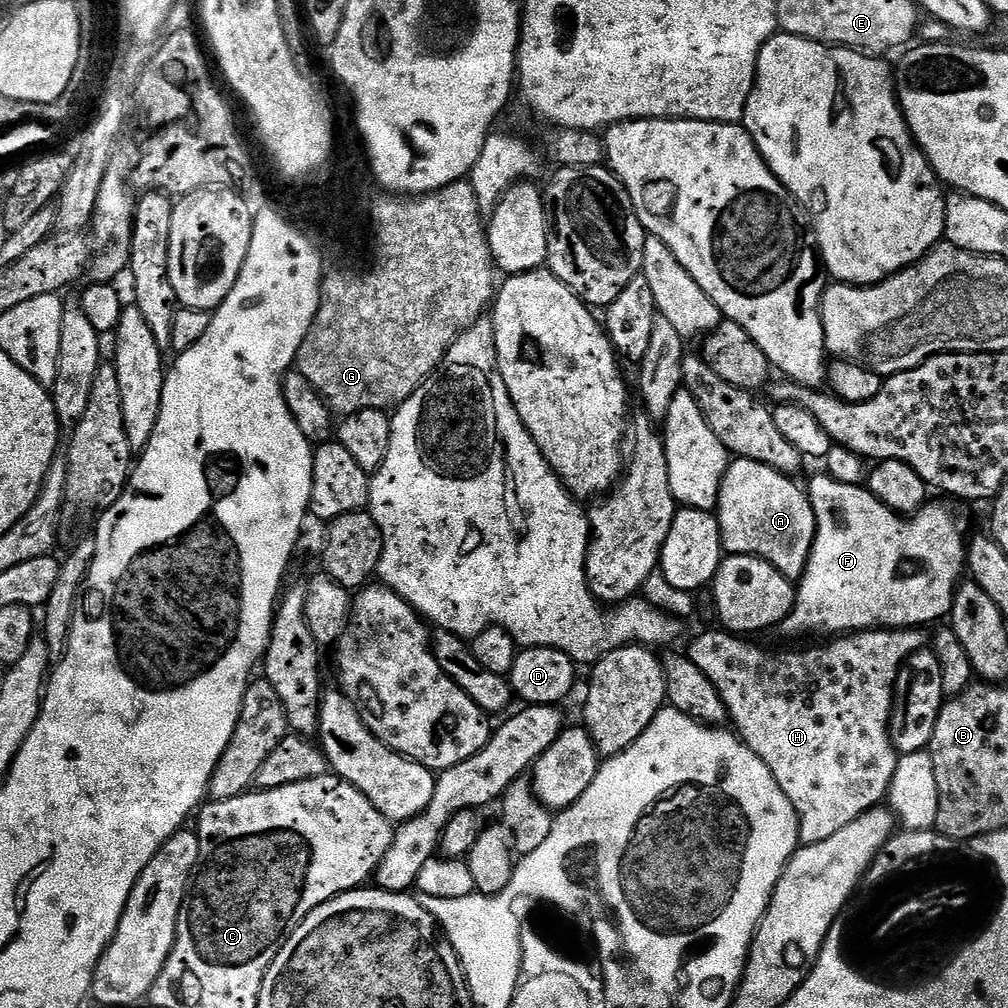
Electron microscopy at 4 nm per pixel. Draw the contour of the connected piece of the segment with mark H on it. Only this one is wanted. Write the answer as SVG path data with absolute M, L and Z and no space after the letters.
M869 628L866 632L854 632L851 634L840 634L829 642L825 648L800 648L797 652L767 652L764 648L759 648L756 644L747 644L747 639L733 634L727 630L720 632L704 632L689 648L686 648L686 654L714 682L714 690L722 698L722 702L728 711L728 720L734 725L735 731L741 740L774 774L782 794L790 798L790 806L794 806L796 817L800 823L800 844L817 844L826 842L826 838L831 838L833 834L838 834L842 826L850 826L854 818L858 818L863 812L869 812L870 809L877 807L887 797L888 787L892 784L892 779L896 773L896 762L898 753L892 745L892 739L888 733L890 721L892 719L892 701L896 690L896 679L900 673L900 668L914 653L925 647L926 636L924 640L923 631L920 628Z

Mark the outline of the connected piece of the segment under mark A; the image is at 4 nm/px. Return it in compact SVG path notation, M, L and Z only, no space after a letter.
M733 459L729 463L726 474L722 478L722 486L720 487L720 497L714 509L716 521L720 524L720 540L724 544L725 553L733 556L757 556L766 562L770 562L779 572L781 572L787 580L793 582L799 581L804 575L809 558L812 557L812 547L814 546L814 538L816 537L816 519L814 518L814 510L812 502L808 499L808 493L803 487L796 485L797 481L790 476L783 476L778 470L774 470L770 466L766 466L762 462L754 462L753 460Z

